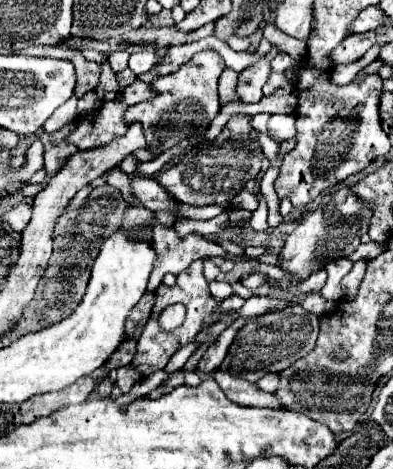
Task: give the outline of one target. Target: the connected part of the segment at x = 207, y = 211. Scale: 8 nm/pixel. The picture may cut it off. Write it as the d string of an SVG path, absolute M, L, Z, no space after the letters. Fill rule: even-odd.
M180 204L180 214L184 218L190 218L190 220L210 220L214 216L218 216L222 212L220 206L206 206L206 208L192 208L192 206L186 206L186 204Z

